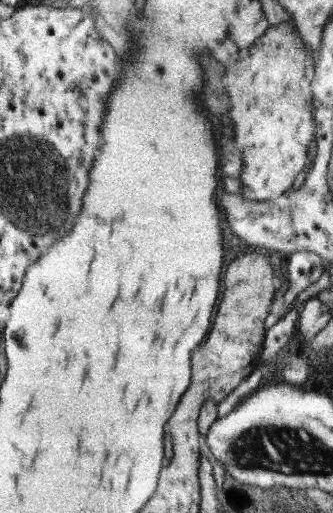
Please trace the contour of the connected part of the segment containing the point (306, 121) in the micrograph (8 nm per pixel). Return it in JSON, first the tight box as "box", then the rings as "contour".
{"box":[222,19,317,201],"contour":[[[292,19],[290,23],[270,26],[254,45],[248,47],[248,51],[250,52],[248,69],[242,75],[230,75],[230,85],[228,75],[224,75],[222,83],[230,97],[229,117],[234,127],[236,149],[242,155],[239,177],[242,183],[241,195],[252,201],[270,201],[292,188],[298,173],[306,165],[308,149],[315,138],[317,126],[313,117],[311,84],[316,71],[316,61]]]}

